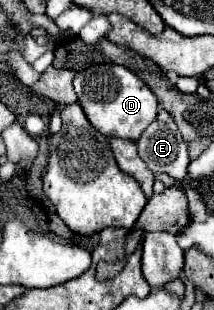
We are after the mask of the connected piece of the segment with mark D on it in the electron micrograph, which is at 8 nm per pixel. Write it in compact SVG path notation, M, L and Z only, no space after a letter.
M95 65L79 71L73 79L77 99L89 123L105 137L121 137L137 141L149 123L155 121L159 103L151 89L123 65Z

